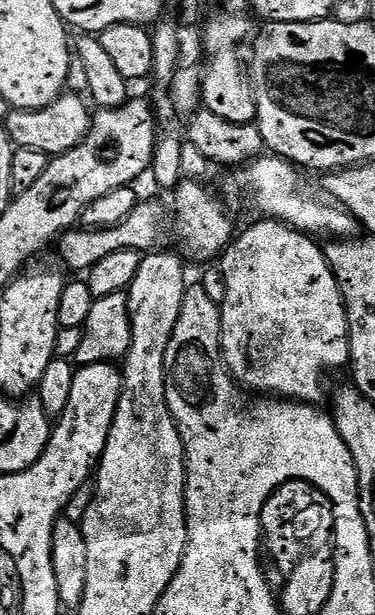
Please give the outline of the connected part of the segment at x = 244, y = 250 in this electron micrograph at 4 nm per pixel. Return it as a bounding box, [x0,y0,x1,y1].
[221,219,351,403]

